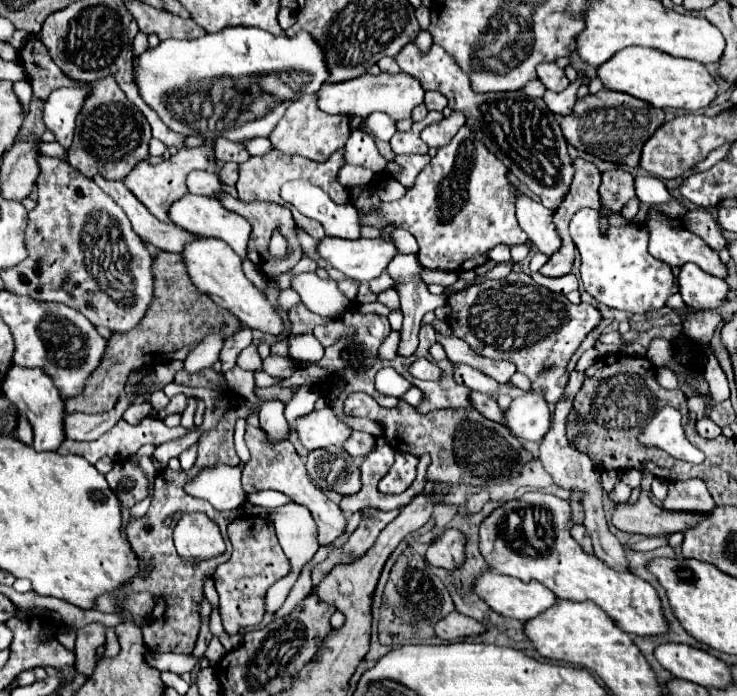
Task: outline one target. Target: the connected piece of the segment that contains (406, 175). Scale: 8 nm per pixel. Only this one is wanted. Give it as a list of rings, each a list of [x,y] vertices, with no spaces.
[[[403,154],[403,156],[397,156],[395,162],[399,162],[401,168],[403,168],[403,172],[399,174],[399,182],[403,186],[411,188],[415,184],[415,180],[417,180],[417,174],[429,164],[429,160],[431,160],[429,154],[425,154],[425,156],[419,156],[419,154],[411,154],[411,156]]]

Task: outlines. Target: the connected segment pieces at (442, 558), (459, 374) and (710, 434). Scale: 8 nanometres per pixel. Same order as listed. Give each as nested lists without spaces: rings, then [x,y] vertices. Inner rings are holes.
[[[447,528],[437,540],[433,540],[427,546],[425,560],[431,566],[451,570],[463,562],[463,548],[465,548],[465,536],[455,528]]]
[[[465,364],[455,366],[455,380],[457,380],[457,384],[465,384],[465,386],[469,386],[477,392],[485,392],[489,396],[499,394],[499,384],[493,378],[489,378],[489,376],[481,374],[479,370],[473,370],[471,366],[465,366]]]
[[[701,418],[701,420],[697,420],[695,428],[697,428],[697,434],[703,436],[703,438],[715,438],[715,436],[721,434],[721,428],[719,428],[711,418]]]

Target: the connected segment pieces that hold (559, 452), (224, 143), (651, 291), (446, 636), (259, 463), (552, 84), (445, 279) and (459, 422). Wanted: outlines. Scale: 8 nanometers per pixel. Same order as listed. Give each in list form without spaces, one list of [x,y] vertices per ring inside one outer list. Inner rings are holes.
[[[571,370],[569,372],[569,382],[565,384],[565,392],[561,396],[561,400],[555,404],[555,412],[553,412],[553,422],[551,422],[551,428],[549,432],[545,434],[545,438],[541,440],[539,444],[539,456],[537,460],[543,464],[543,468],[551,474],[553,482],[569,492],[581,492],[581,504],[583,504],[583,512],[585,512],[585,528],[589,532],[589,536],[593,538],[593,546],[595,546],[595,556],[605,560],[605,564],[609,564],[611,568],[621,568],[621,570],[627,570],[629,562],[625,558],[625,552],[623,552],[623,546],[621,542],[609,532],[607,528],[607,520],[605,520],[605,512],[603,512],[603,486],[601,486],[601,474],[599,470],[593,466],[591,458],[579,450],[575,450],[573,446],[569,446],[569,440],[567,440],[567,418],[569,418],[569,412],[573,410],[573,402],[575,402],[575,396],[577,392],[581,390],[583,386],[583,380],[585,380],[585,372],[579,372],[579,370]]]
[[[219,138],[215,142],[215,158],[221,160],[221,162],[235,162],[235,164],[241,164],[241,162],[247,162],[249,160],[249,152],[243,144],[237,144],[237,142],[229,142],[225,138]]]
[[[583,208],[571,218],[569,234],[581,254],[583,286],[597,302],[629,312],[649,312],[661,308],[679,290],[671,268],[647,252],[647,230],[643,224],[609,228],[601,234],[599,212]]]
[[[451,612],[445,618],[441,618],[439,622],[435,622],[433,630],[445,642],[455,642],[455,640],[465,638],[465,636],[481,634],[485,628],[477,620],[473,620],[469,616],[463,616],[459,612]]]
[[[247,426],[247,432],[245,432],[245,442],[247,442],[247,448],[251,452],[251,460],[245,464],[243,468],[243,490],[247,494],[251,492],[259,492],[259,490],[279,490],[279,492],[285,492],[287,496],[291,496],[297,504],[301,506],[307,506],[309,512],[313,514],[315,522],[317,522],[317,528],[319,528],[319,544],[325,546],[325,544],[331,544],[343,530],[345,530],[345,516],[343,512],[337,508],[335,502],[331,502],[325,492],[321,488],[317,488],[309,476],[307,476],[307,470],[297,454],[297,450],[293,448],[293,444],[289,440],[279,440],[279,442],[269,442],[265,432],[261,428],[253,428],[253,426]]]
[[[539,64],[537,78],[545,84],[547,90],[553,90],[553,92],[561,92],[569,86],[569,80],[567,80],[563,68],[557,68],[555,64]]]
[[[423,270],[421,276],[423,276],[423,282],[439,284],[443,287],[449,287],[458,280],[457,272],[453,271]]]
[[[351,392],[343,402],[347,416],[363,416],[377,422],[383,430],[383,438],[397,452],[407,452],[417,458],[423,454],[431,456],[427,468],[427,482],[445,484],[471,484],[471,486],[493,486],[517,478],[525,464],[533,462],[535,456],[517,440],[505,424],[493,422],[483,414],[457,412],[457,410],[433,410],[421,414],[417,408],[399,400],[395,408],[383,408],[377,400],[365,392]]]

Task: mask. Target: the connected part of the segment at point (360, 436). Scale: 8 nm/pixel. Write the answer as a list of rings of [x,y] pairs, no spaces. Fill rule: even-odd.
[[[353,430],[351,436],[343,442],[343,448],[345,448],[351,456],[369,454],[373,446],[375,446],[375,438],[369,436],[369,434],[365,434],[365,432],[359,432],[359,430]]]

